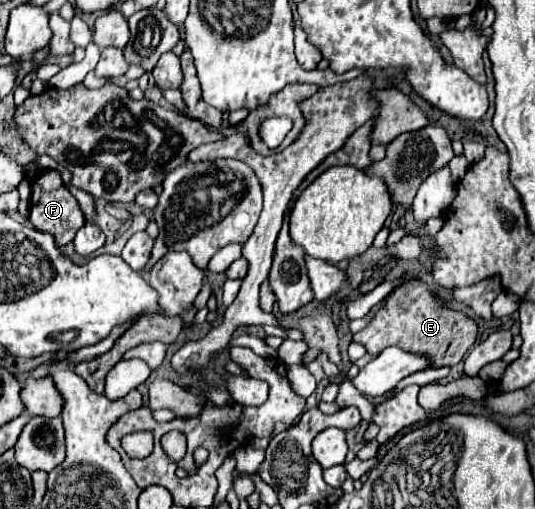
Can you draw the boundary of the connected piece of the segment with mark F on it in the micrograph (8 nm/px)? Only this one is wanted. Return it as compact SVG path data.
M46 169L30 183L32 195L30 195L30 217L28 221L34 225L34 229L54 235L56 245L64 247L74 239L74 233L84 225L84 215L78 207L76 197L70 193L70 189L62 183L62 175L56 169Z

